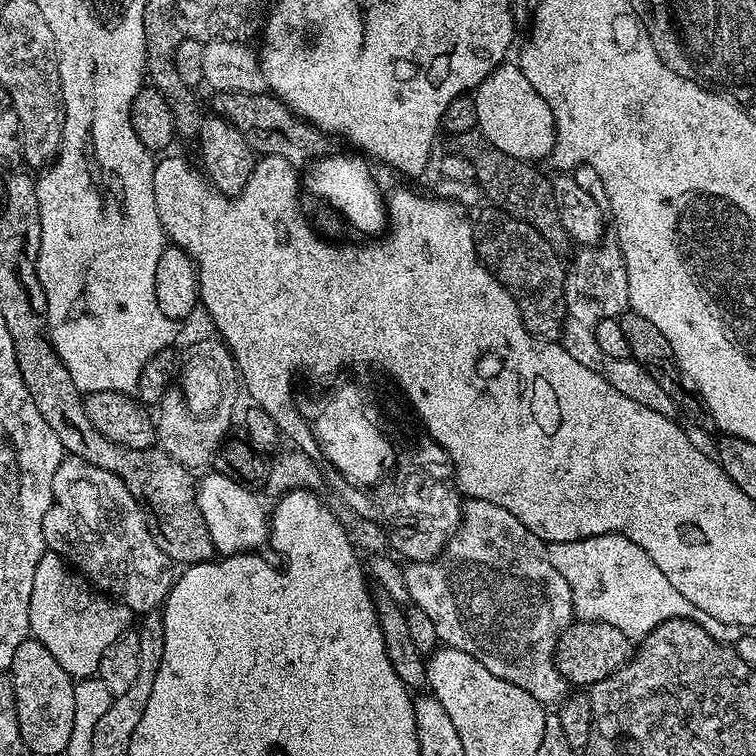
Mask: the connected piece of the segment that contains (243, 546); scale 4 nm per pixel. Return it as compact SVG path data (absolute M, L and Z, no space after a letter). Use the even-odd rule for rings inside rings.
M212 470L209 473L204 481L199 481L196 501L217 553L235 556L237 552L260 550L263 544L265 547L270 536L270 516L266 508L264 512L263 506L260 505L257 493L251 488L243 488L221 472Z

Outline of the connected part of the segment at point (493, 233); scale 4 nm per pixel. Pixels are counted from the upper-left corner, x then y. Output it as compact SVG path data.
M491 211L482 213L480 221L477 219L474 224L477 256L486 265L488 271L496 277L496 281L503 288L507 288L508 293L514 298L522 322L531 336L537 336L539 340L559 341L564 331L564 315L566 314L565 261L562 262L556 257L557 249L550 242L546 242L546 238L542 238L542 234L538 234L538 230L534 230L534 226L530 226L505 212Z

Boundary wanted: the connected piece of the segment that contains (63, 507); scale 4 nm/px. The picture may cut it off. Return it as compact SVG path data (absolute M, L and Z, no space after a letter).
M65 455L54 474L44 542L47 551L56 552L83 573L89 584L125 604L129 613L157 611L172 589L173 561L158 546L141 501L122 478L77 456Z

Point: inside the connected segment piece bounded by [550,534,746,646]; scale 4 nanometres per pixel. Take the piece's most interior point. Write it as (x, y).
(612, 581)

